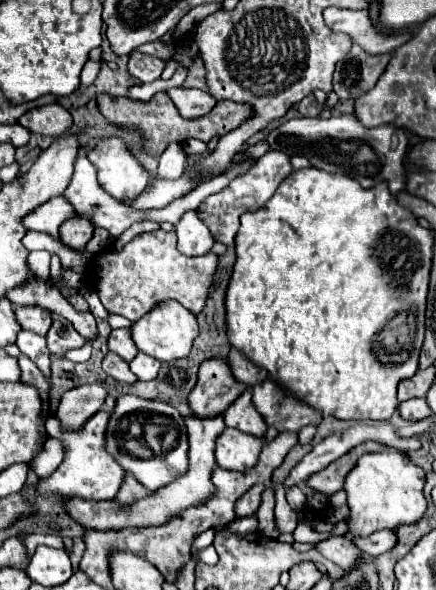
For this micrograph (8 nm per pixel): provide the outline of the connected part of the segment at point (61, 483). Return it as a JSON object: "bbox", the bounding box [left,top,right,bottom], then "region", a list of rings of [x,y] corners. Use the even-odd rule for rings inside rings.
{"bbox":[40,411,126,501],"region":[[[100,411],[96,413],[80,431],[60,431],[58,419],[48,417],[46,429],[50,437],[56,437],[64,441],[66,445],[66,455],[62,465],[46,479],[40,483],[40,491],[46,495],[48,491],[54,491],[60,499],[70,499],[70,497],[82,497],[82,499],[94,499],[94,501],[104,501],[104,499],[114,499],[126,471],[122,465],[106,451],[106,425],[110,419],[110,411]]]}

